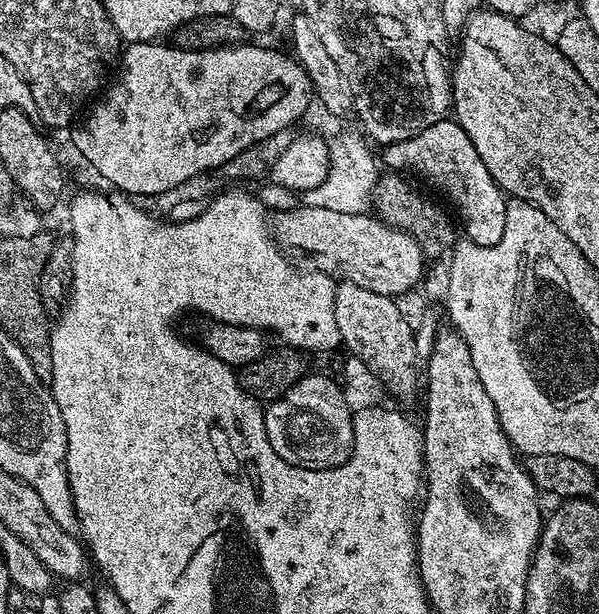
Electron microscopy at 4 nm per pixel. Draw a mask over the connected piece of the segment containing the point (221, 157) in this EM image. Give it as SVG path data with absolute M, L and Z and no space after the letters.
M133 42L120 53L119 69L121 73L117 76L117 81L113 84L113 89L102 95L100 99L92 105L93 113L85 120L85 128L77 132L77 152L106 180L109 184L114 184L118 193L129 198L137 196L161 196L164 192L169 192L172 188L177 188L180 184L185 184L188 180L196 178L200 172L209 172L212 168L224 169L235 154L243 150L260 145L260 140L269 140L276 132L281 132L284 128L289 128L311 104L311 85L309 75L305 73L305 67L300 60L294 58L288 51L276 52L273 48L260 48L257 44L242 42L240 44L226 44L223 48L204 48L198 52L188 52L176 46L170 46L165 42Z

